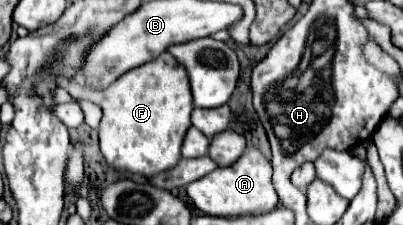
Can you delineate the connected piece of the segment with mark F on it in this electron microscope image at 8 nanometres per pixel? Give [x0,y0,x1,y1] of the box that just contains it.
[86,52,194,178]

